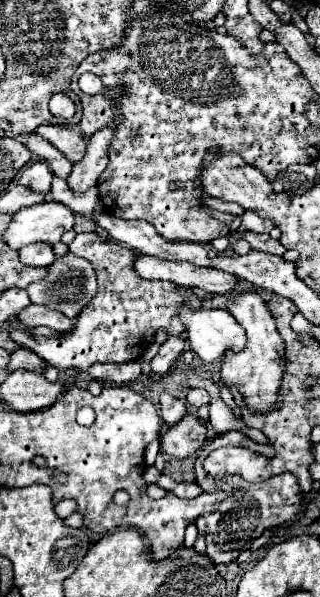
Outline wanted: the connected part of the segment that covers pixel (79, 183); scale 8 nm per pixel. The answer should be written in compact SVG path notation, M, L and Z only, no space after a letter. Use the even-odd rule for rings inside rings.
M106 126L104 130L96 132L90 142L88 142L88 150L82 158L82 162L78 162L72 168L72 174L68 176L68 186L82 194L88 188L96 186L98 176L102 174L102 170L108 164L108 142L112 140L114 134L114 126Z

